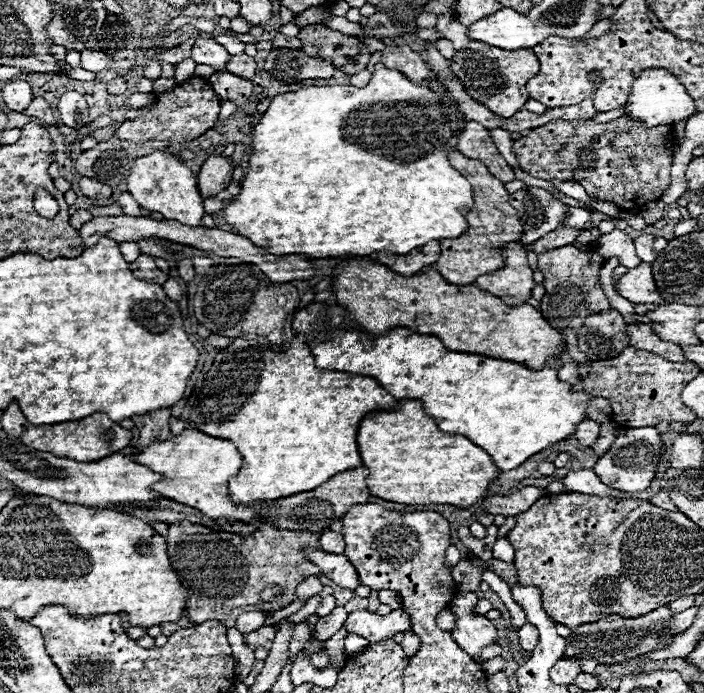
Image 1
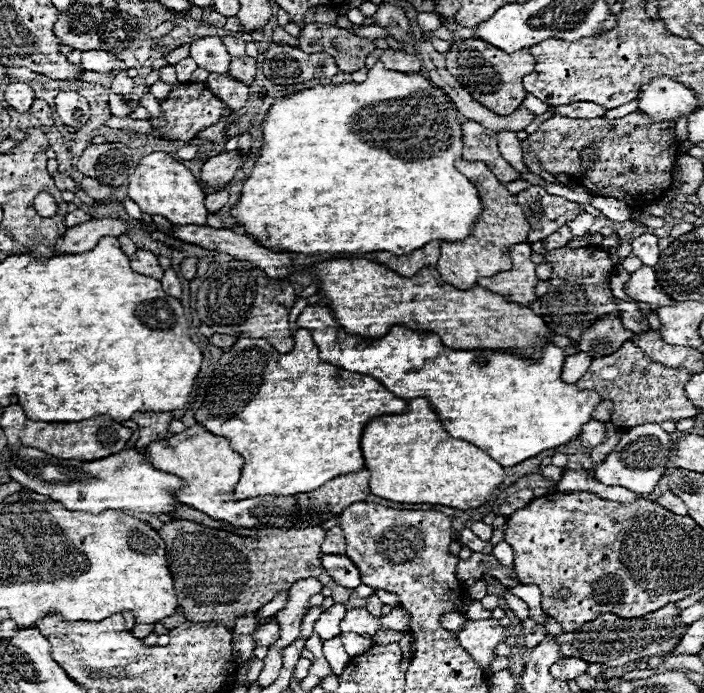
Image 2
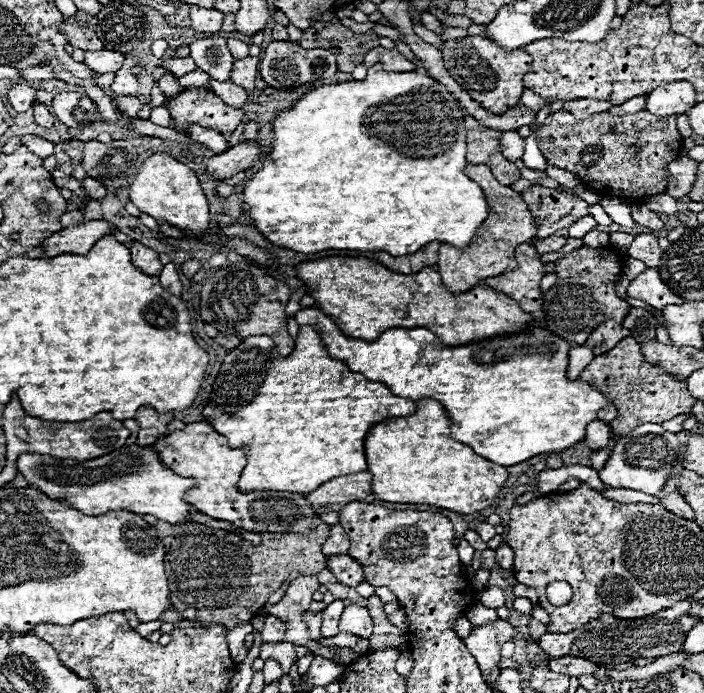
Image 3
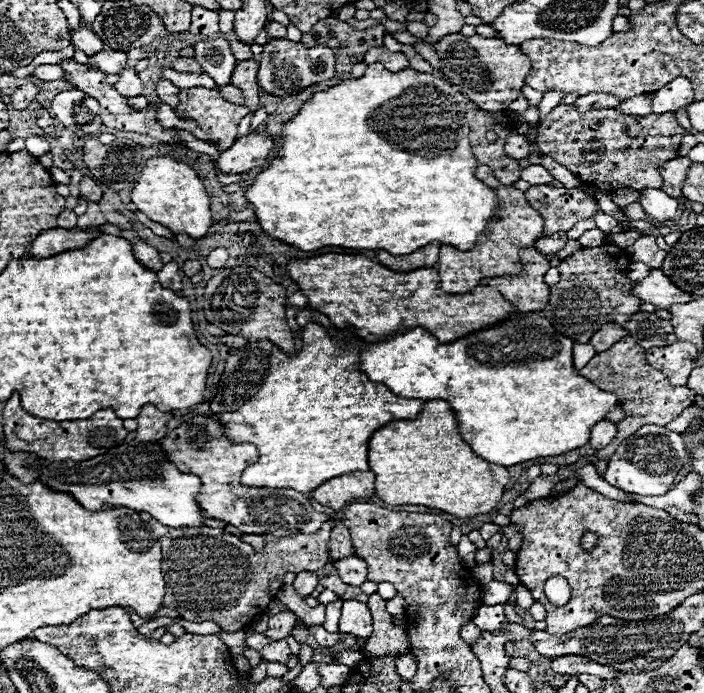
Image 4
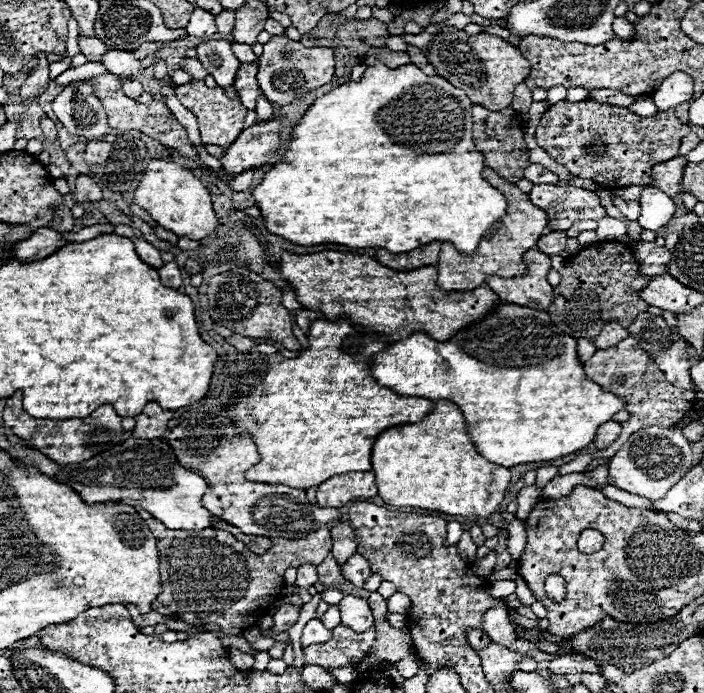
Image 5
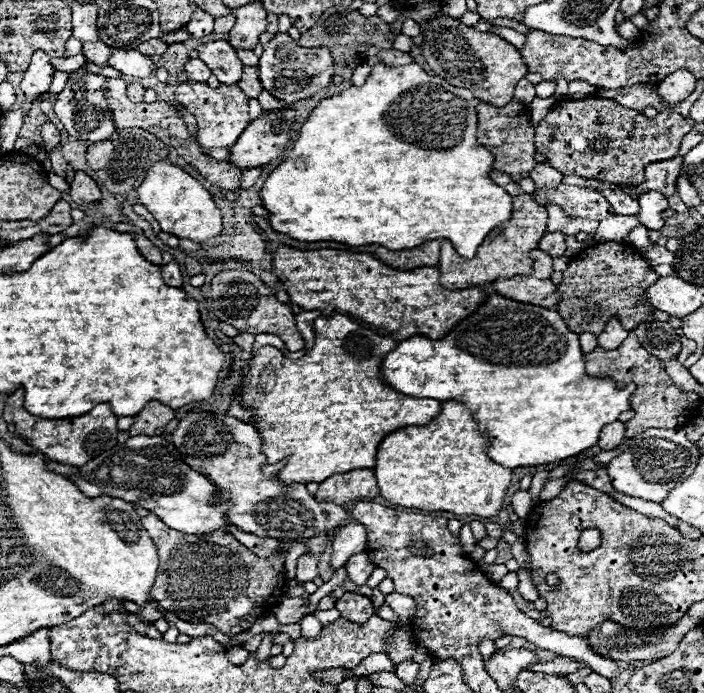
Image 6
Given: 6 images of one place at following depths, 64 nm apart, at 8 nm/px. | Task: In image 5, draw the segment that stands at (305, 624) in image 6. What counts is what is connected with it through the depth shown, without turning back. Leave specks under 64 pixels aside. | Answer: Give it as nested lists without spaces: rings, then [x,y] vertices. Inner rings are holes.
[[[312,618],[304,626],[302,646],[310,646],[310,644],[316,644],[316,642],[324,642],[324,640],[330,640],[330,630],[324,628],[324,624],[318,618]]]

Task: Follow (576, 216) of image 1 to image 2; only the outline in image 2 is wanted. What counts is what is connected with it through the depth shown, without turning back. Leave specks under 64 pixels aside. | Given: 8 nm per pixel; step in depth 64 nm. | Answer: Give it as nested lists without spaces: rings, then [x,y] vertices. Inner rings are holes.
[[[580,214],[580,218],[574,218],[568,226],[570,226],[570,230],[572,230],[572,234],[574,236],[584,236],[584,234],[588,234],[590,232],[590,226],[594,224],[594,216],[590,216],[590,214]]]

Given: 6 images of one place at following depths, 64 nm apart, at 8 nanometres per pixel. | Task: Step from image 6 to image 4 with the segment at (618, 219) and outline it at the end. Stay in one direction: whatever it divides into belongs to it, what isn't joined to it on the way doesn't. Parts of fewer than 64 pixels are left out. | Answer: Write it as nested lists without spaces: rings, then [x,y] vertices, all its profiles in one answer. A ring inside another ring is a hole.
[[[598,207],[598,216],[594,218],[596,222],[596,226],[600,229],[606,236],[610,236],[610,234],[619,233],[622,230],[622,224],[614,218],[610,218],[608,214],[602,212],[600,207]]]

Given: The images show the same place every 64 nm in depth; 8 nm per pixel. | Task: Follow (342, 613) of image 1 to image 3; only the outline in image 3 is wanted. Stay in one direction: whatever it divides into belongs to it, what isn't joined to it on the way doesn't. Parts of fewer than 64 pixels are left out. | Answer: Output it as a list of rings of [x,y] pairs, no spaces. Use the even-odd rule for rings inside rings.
[[[334,600],[324,608],[324,618],[322,618],[322,636],[334,636],[338,634],[338,620],[344,610],[342,600]]]

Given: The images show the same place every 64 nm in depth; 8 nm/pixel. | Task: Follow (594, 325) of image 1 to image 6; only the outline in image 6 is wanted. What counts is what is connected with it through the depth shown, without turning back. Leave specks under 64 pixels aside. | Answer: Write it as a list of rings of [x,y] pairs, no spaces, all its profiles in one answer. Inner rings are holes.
[[[610,320],[608,324],[606,324],[606,328],[604,328],[604,332],[598,336],[598,346],[600,348],[618,348],[622,342],[624,342],[624,338],[628,336],[630,332],[628,330],[624,330],[622,326],[620,326],[620,322],[618,320]]]

